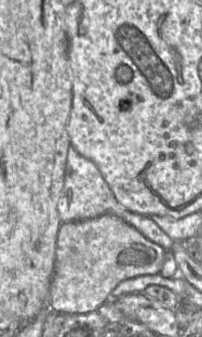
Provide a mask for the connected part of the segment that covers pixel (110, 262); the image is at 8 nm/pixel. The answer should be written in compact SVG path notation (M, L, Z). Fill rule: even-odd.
M114 215L65 223L57 237L50 309L65 314L93 312L110 300L112 291L121 282L137 276L158 274L167 255L168 250Z

